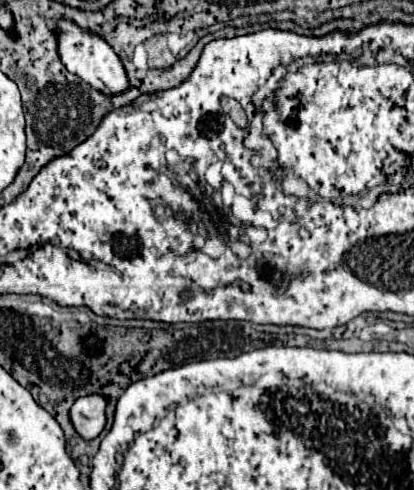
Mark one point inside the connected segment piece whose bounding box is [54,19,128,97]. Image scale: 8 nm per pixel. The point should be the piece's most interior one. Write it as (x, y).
(84, 54)

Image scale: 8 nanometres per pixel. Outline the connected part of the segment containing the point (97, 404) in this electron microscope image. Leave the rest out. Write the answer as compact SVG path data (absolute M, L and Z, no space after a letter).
M102 395L78 397L70 407L70 421L82 439L98 437L106 425L106 399Z

